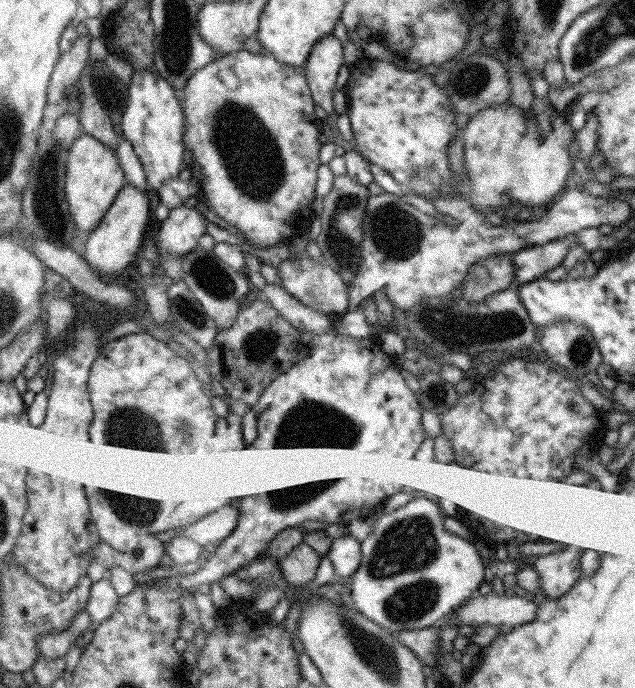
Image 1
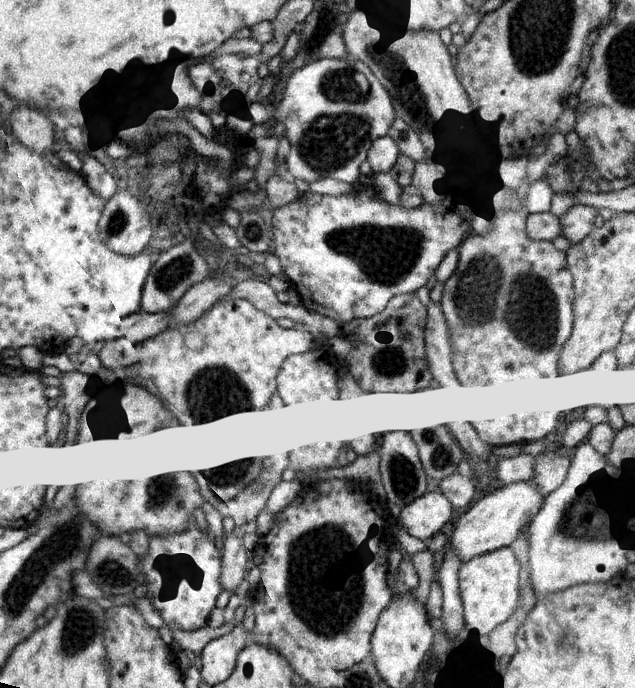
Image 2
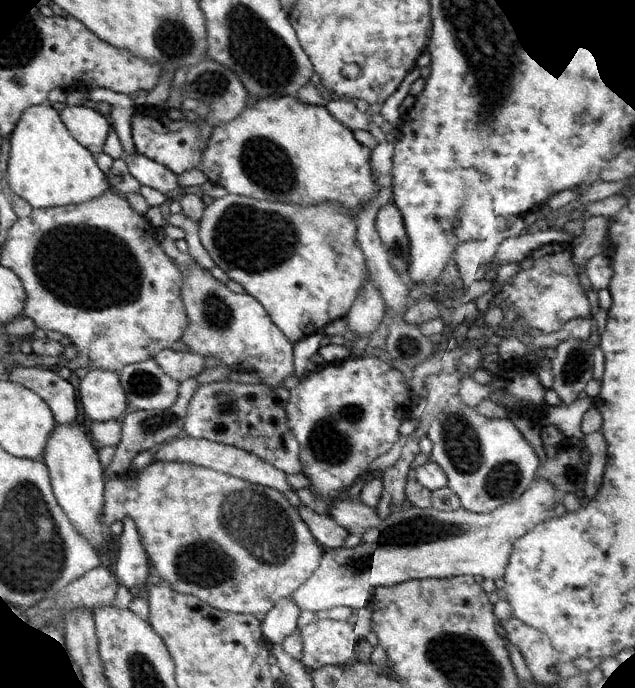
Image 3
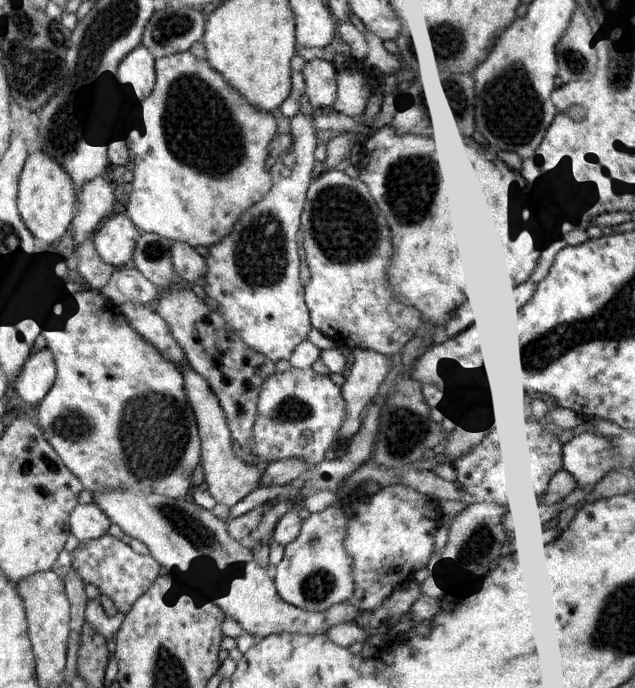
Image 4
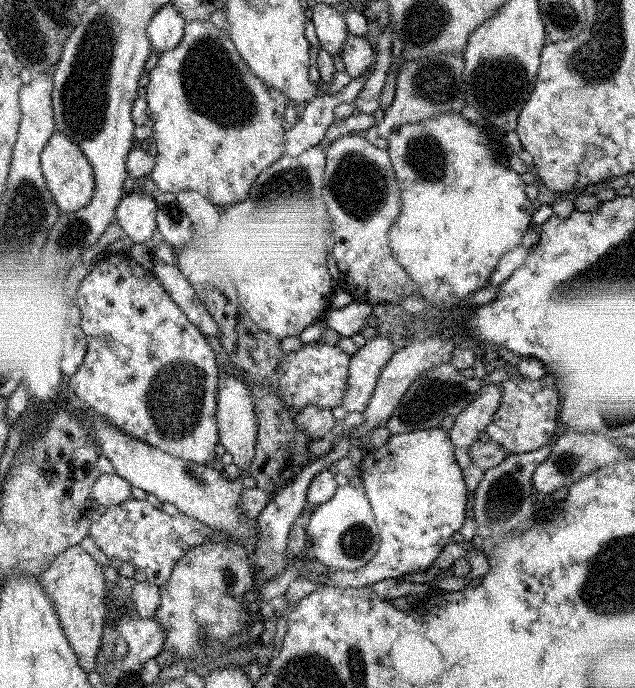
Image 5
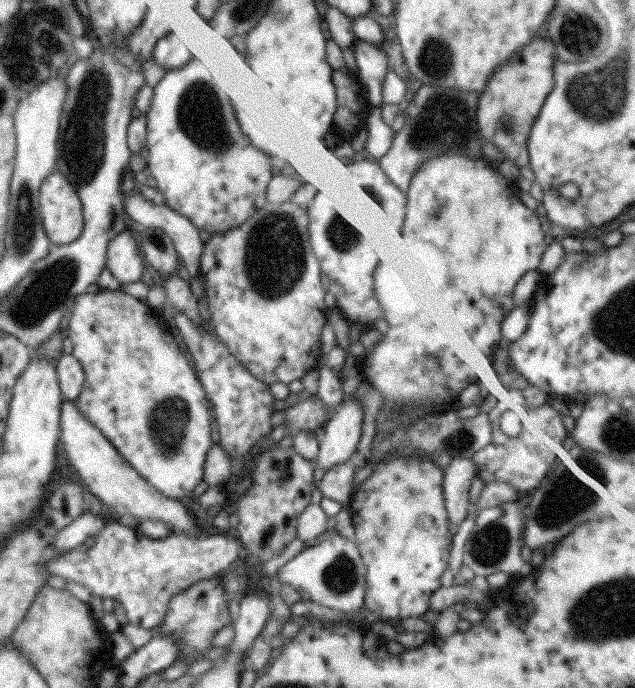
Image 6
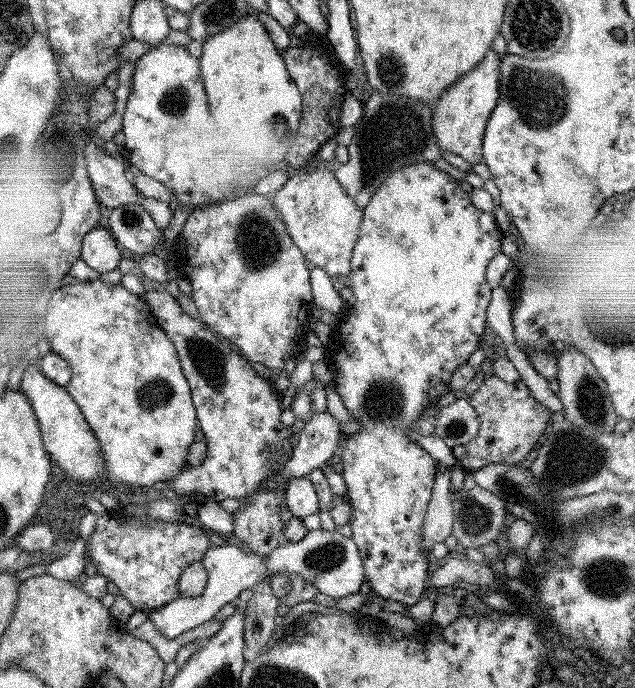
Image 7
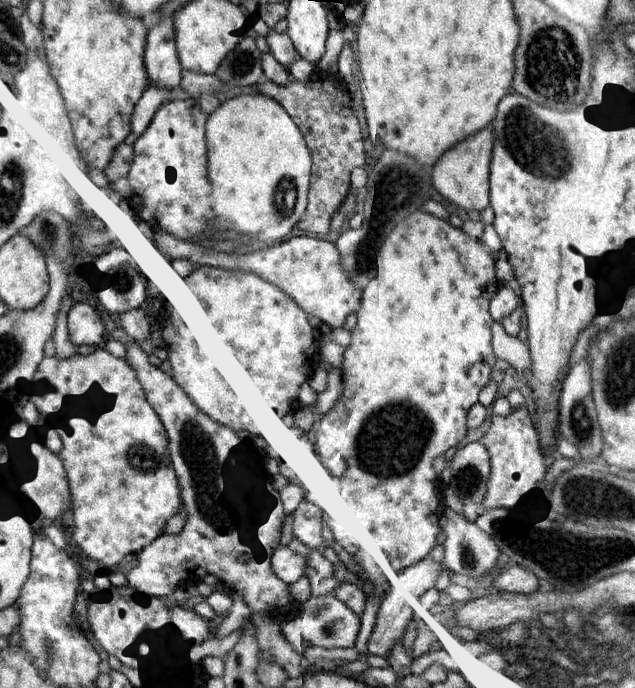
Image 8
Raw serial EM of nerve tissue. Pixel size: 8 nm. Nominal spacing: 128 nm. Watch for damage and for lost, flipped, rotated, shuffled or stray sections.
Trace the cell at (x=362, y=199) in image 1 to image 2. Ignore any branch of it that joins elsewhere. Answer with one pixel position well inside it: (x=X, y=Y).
(x=243, y=508)

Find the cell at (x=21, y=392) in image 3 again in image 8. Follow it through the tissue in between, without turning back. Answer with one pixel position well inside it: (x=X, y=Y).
(x=20, y=272)

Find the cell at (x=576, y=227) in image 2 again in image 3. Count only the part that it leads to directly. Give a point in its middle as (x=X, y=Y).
(x=298, y=679)

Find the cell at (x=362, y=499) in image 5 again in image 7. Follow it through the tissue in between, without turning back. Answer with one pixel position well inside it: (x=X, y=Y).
(x=329, y=561)

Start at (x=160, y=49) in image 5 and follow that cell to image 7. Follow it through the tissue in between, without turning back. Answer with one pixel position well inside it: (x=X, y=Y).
(x=149, y=24)

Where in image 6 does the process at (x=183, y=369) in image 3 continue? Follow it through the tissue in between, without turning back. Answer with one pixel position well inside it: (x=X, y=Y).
(x=186, y=239)

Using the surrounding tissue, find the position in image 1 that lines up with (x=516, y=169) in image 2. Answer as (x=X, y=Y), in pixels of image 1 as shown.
(x=211, y=591)

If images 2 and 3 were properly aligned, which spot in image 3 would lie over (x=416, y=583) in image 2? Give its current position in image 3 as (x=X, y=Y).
(x=48, y=350)

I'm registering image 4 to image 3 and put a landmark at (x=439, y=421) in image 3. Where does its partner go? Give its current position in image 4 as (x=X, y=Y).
(x=332, y=498)

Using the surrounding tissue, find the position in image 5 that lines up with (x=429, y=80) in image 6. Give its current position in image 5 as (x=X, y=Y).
(x=412, y=58)

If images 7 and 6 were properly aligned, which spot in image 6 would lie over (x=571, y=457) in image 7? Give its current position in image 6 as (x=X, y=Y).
(x=596, y=471)

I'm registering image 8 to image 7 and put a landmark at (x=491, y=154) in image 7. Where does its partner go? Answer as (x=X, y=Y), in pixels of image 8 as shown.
(x=496, y=198)

